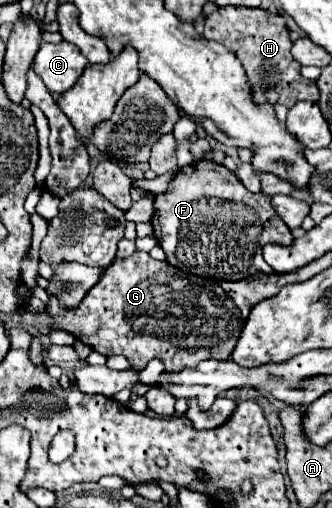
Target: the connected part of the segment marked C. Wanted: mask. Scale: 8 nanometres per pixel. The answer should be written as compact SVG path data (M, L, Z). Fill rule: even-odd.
M42 43L32 67L50 93L64 93L88 67L88 59L72 43Z

